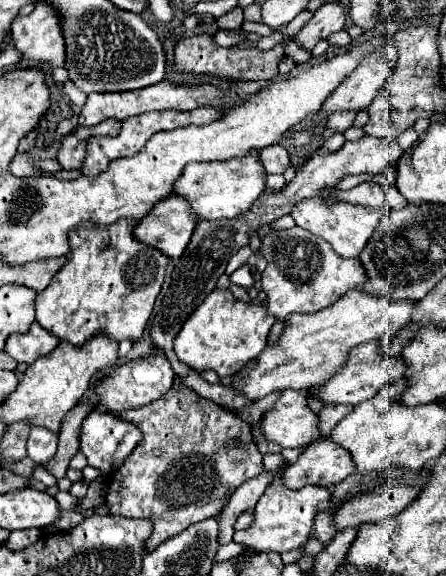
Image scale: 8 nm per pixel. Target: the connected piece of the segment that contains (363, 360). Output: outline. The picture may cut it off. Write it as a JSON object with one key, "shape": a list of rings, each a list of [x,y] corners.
{"shape":[[[379,340],[359,344],[359,348],[351,352],[347,360],[347,368],[343,368],[343,372],[337,372],[331,380],[327,380],[327,384],[319,386],[319,398],[325,404],[353,404],[355,406],[363,400],[369,400],[385,384],[401,380],[405,368],[407,364],[401,360],[401,356],[385,356],[381,352]]]}

